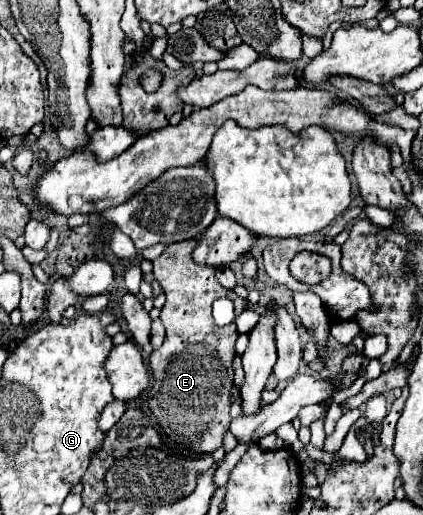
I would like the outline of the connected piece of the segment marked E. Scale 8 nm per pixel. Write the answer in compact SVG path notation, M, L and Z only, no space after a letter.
M199 236L193 240L183 240L177 244L165 246L163 254L153 260L153 274L159 280L167 302L161 310L161 322L167 330L165 342L161 348L157 348L149 356L149 368L153 372L153 384L147 394L147 404L155 418L161 424L161 430L175 442L191 448L199 454L211 454L215 448L223 444L223 434L229 428L229 398L231 398L231 386L233 386L233 358L235 358L235 340L237 340L237 326L231 322L229 326L217 326L211 316L211 304L213 300L227 296L235 302L235 314L241 314L245 310L243 298L239 298L233 290L225 290L217 278L215 270L209 266L199 266L193 260L193 250L199 244Z

